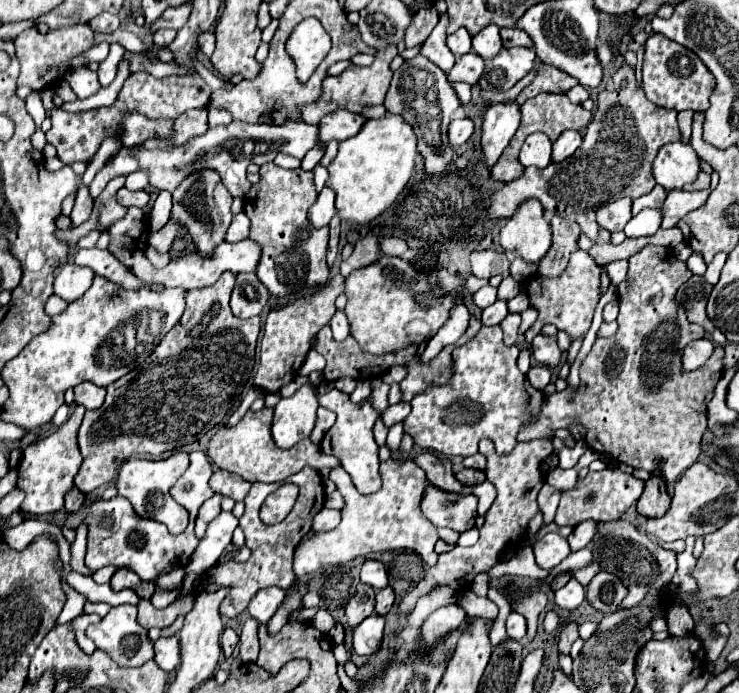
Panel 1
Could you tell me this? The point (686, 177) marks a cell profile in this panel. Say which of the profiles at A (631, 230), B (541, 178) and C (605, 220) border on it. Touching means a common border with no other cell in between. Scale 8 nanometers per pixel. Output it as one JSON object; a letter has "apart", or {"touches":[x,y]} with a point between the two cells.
{"A":"apart","B":{"touches":[655,158]},"C":"apart"}

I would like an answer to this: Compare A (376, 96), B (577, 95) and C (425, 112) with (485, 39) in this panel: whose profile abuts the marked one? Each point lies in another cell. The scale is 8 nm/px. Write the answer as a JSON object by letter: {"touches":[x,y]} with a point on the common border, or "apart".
{"A":"apart","B":"apart","C":"apart"}

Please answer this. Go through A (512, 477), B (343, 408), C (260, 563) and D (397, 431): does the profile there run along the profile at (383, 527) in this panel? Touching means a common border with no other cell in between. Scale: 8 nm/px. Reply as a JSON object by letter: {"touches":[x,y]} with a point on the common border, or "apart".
{"A":{"touches":[436,561]},"B":{"touches":[356,486]},"C":{"touches":[292,563]},"D":{"touches":[400,460]}}

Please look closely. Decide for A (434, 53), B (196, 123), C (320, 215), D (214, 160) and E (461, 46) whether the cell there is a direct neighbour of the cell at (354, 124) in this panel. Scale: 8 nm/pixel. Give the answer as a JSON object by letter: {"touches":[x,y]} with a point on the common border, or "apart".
{"A":"apart","B":"apart","C":{"touches":[356,132]},"D":{"touches":[317,134]},"E":"apart"}

